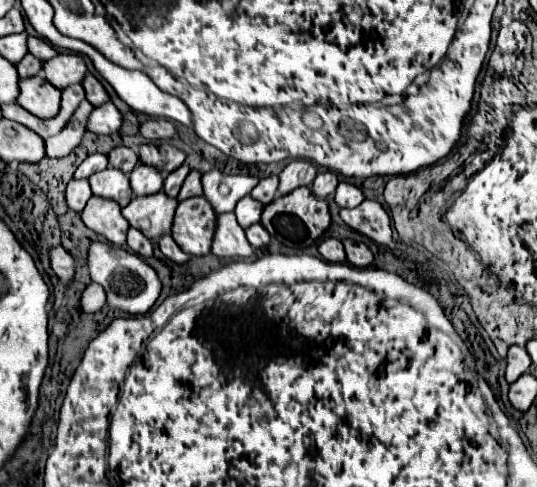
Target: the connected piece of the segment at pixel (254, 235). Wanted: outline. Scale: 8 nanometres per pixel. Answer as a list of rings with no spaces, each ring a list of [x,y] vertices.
[[[252,224],[246,230],[246,238],[248,238],[248,242],[254,244],[254,248],[264,248],[270,244],[270,234],[262,228],[262,224]]]

